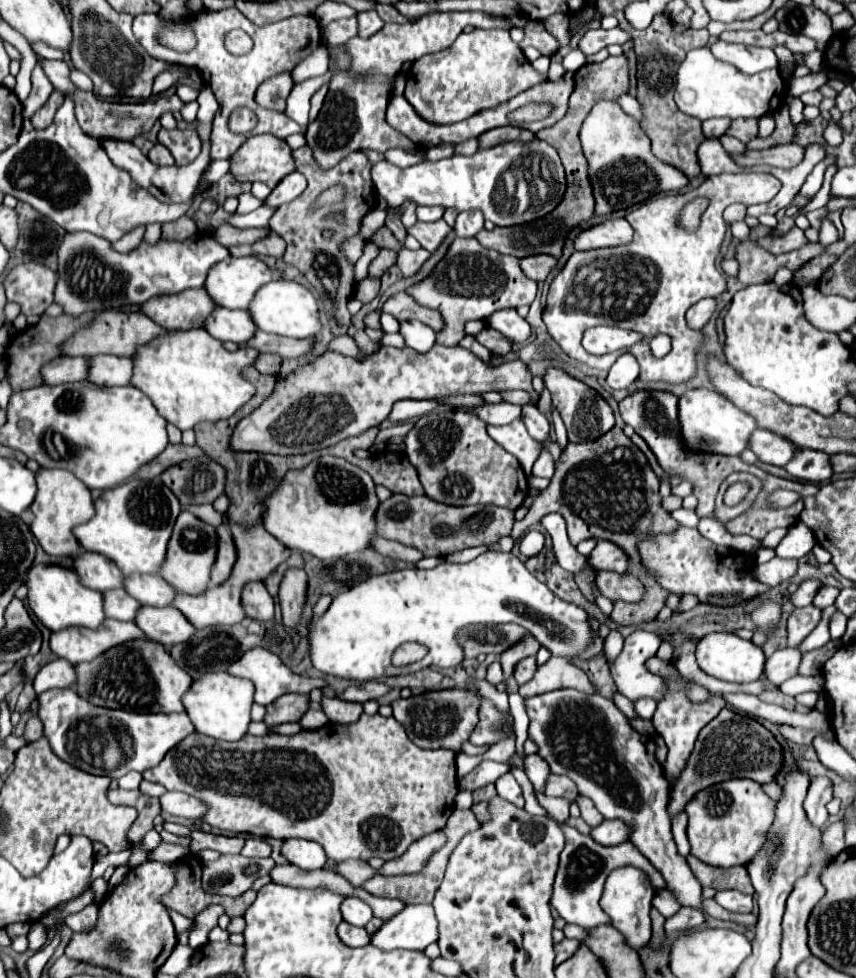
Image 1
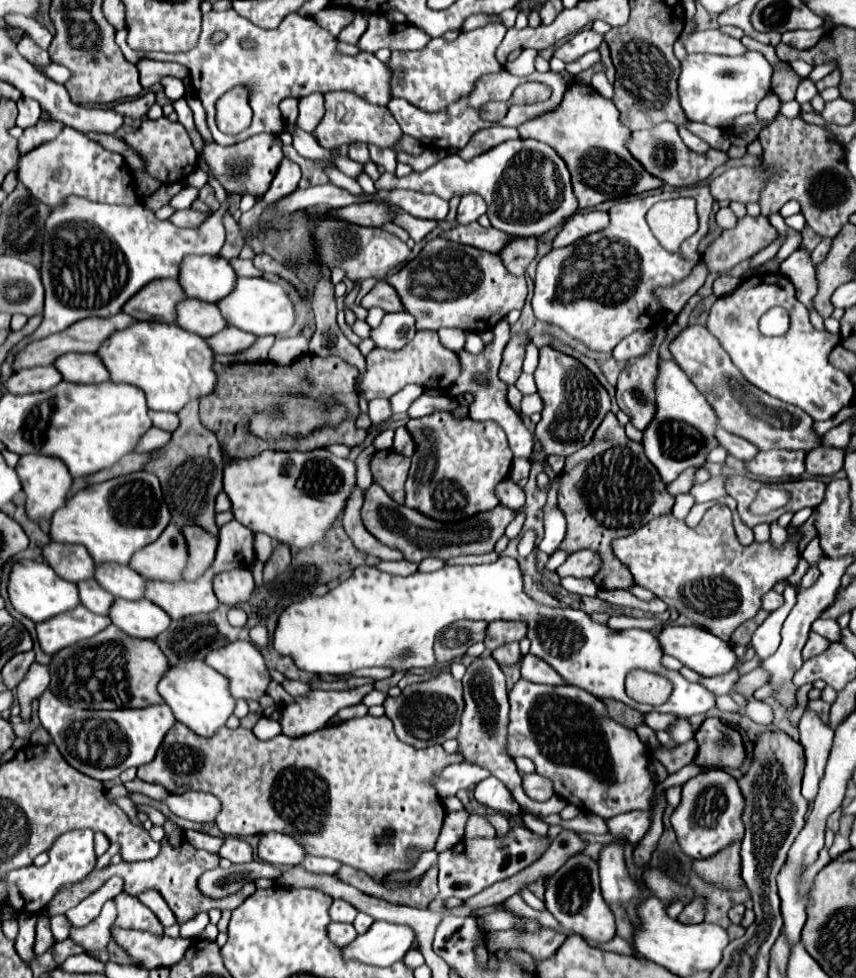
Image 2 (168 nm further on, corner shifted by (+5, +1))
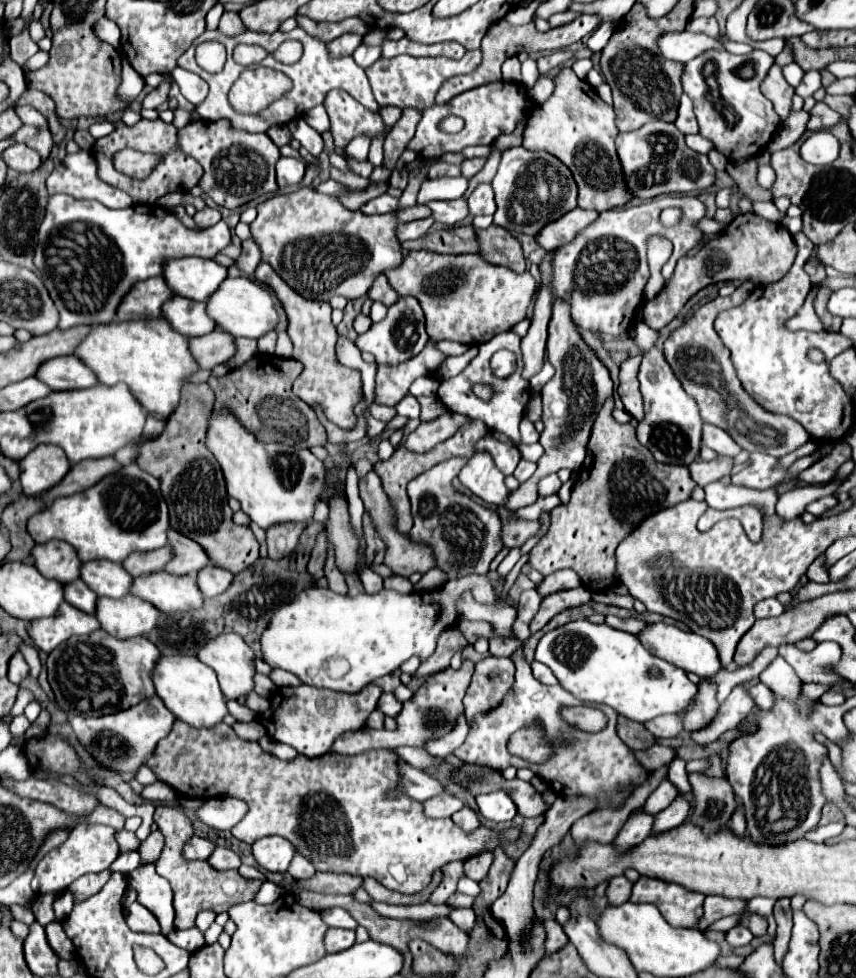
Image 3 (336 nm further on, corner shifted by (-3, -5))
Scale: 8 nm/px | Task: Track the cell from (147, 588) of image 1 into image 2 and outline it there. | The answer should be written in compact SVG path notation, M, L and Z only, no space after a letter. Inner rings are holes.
M95 564L95 580L101 588L105 588L115 598L139 600L145 592L145 578L133 572L129 566L121 564Z

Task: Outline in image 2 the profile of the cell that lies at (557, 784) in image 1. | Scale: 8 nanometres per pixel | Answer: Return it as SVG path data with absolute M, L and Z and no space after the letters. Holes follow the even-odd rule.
M525 774L521 786L523 786L525 794L531 800L535 800L535 802L545 802L545 800L549 800L555 794L553 792L553 782L551 780L545 780L539 774Z

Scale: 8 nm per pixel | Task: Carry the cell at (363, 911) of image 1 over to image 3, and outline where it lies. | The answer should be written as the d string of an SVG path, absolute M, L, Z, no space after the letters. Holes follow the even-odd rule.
M329 908L329 910L323 910L321 916L331 928L349 928L349 930L357 928L355 918L345 908Z

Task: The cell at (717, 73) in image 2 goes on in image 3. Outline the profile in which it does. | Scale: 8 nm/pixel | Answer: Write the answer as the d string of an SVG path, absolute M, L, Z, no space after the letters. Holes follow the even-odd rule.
M709 50L685 64L683 90L695 104L699 134L709 138L715 148L729 160L739 160L755 154L755 140L759 140L757 144L769 142L779 126L779 116L773 112L771 102L759 90L769 72L769 66L773 66L773 56L765 54L763 50L753 50L745 56L737 56L725 50ZM709 80L715 82L715 92L711 92Z

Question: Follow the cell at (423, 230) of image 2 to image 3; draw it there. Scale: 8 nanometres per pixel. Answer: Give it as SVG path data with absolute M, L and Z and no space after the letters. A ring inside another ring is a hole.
M425 218L425 220L415 220L415 222L407 222L407 224L399 224L399 226L397 226L397 238L399 238L401 242L423 238L423 236L429 232L431 226L433 226L433 218Z

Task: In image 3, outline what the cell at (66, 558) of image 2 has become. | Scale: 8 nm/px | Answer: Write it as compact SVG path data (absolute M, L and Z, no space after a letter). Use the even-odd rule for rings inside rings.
M51 540L49 544L37 544L31 554L35 558L37 570L45 578L53 578L61 584L81 578L83 562L79 560L77 550L73 550L73 546L67 542Z

